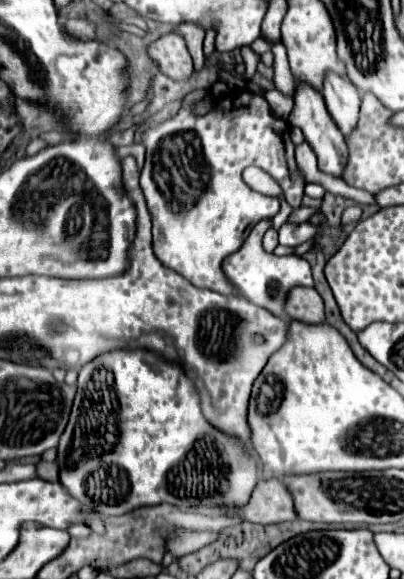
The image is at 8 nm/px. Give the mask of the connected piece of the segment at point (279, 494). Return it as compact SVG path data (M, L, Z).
M260 480L252 492L250 502L236 512L244 520L256 524L280 524L298 518L294 510L294 500L282 480Z

